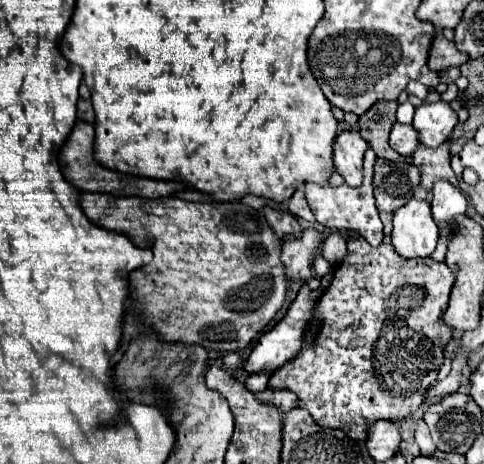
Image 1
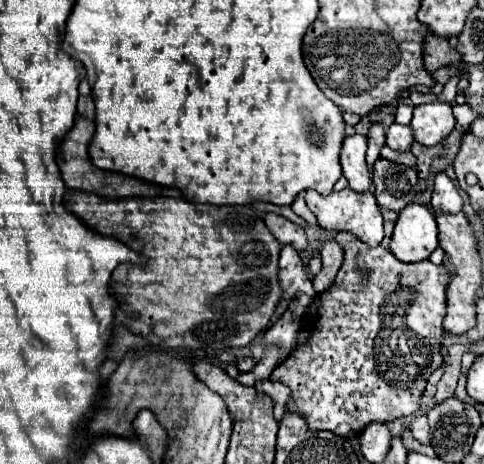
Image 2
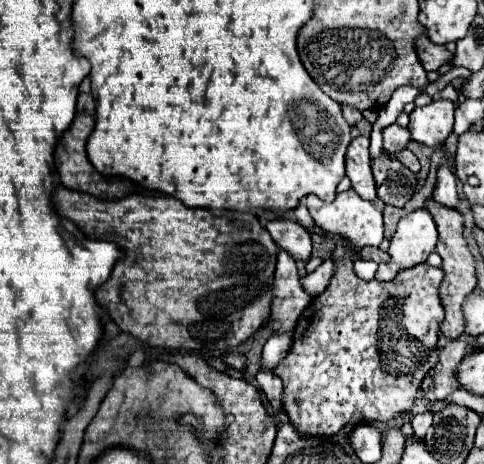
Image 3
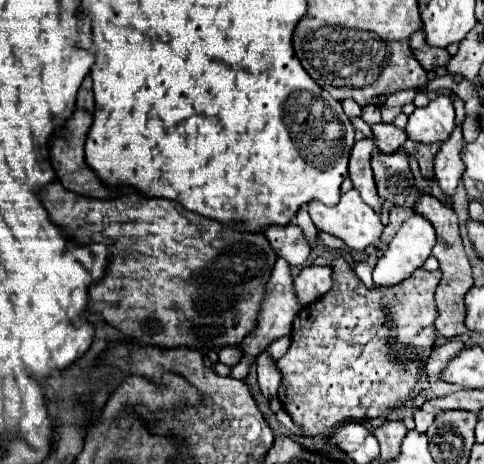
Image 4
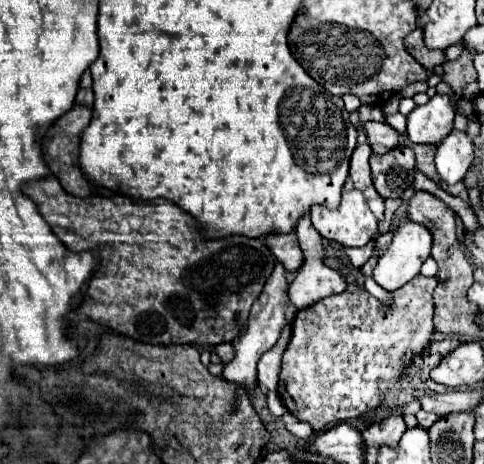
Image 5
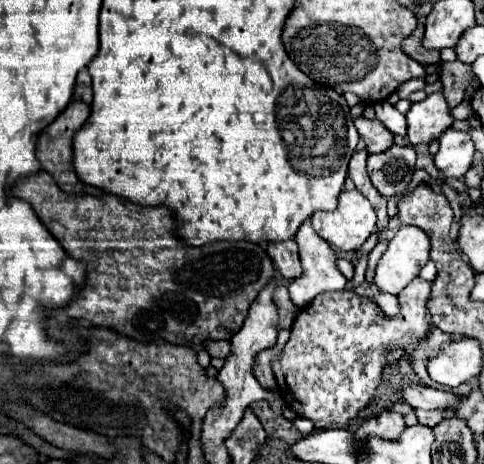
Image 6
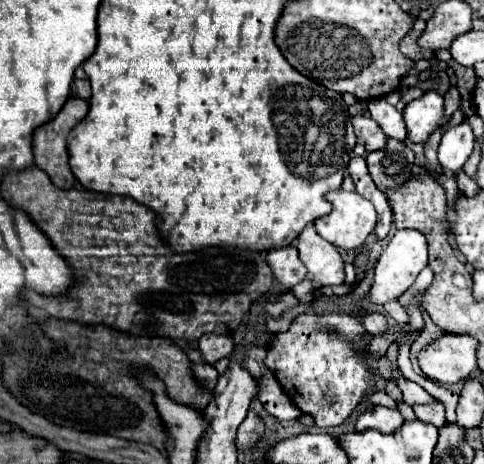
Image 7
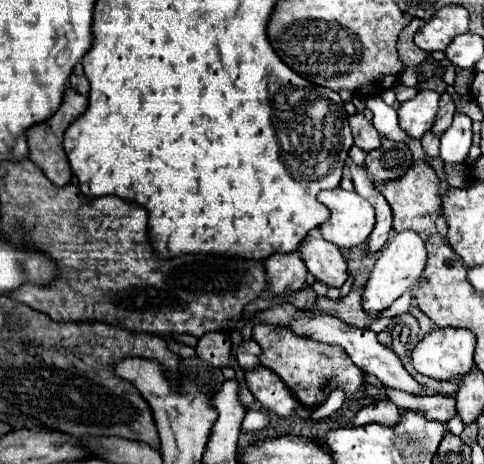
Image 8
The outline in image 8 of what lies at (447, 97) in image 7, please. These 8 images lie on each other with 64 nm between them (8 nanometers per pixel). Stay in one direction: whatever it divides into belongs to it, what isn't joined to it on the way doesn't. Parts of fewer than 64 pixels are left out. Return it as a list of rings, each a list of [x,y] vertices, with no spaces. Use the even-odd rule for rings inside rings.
[[[442,96],[442,98],[440,98],[440,110],[438,110],[436,122],[434,122],[434,126],[432,126],[432,132],[434,132],[436,136],[440,136],[440,134],[452,124],[454,112],[456,112],[456,108],[454,108],[452,98],[450,98],[450,96]]]

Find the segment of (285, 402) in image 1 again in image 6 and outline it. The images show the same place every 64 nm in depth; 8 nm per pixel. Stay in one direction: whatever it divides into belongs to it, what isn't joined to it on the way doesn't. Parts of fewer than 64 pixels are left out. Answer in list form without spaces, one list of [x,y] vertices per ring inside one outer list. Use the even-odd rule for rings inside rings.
[[[280,330],[276,346],[274,346],[274,348],[268,348],[268,350],[262,350],[262,352],[256,354],[254,376],[256,376],[256,380],[258,380],[266,390],[276,388],[276,380],[274,380],[274,372],[272,372],[270,362],[272,362],[272,358],[280,356],[280,350],[284,348],[284,344],[286,344],[286,340],[288,340],[288,334],[290,334],[290,330]]]

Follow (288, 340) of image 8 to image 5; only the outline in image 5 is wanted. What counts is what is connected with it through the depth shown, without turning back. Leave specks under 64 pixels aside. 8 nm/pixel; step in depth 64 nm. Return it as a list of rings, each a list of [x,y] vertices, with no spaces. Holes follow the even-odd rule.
[[[418,274],[400,290],[392,292],[394,296],[392,306],[384,306],[364,288],[348,284],[348,288],[342,294],[326,296],[314,302],[312,306],[298,310],[292,324],[292,338],[282,358],[282,370],[278,382],[280,400],[290,410],[290,414],[294,414],[298,420],[310,422],[314,432],[322,432],[330,426],[336,426],[344,420],[356,418],[364,412],[378,408],[384,398],[384,392],[398,386],[400,374],[406,372],[410,360],[416,354],[422,354],[422,350],[432,340],[434,332],[432,292],[436,284],[438,278],[426,278]]]

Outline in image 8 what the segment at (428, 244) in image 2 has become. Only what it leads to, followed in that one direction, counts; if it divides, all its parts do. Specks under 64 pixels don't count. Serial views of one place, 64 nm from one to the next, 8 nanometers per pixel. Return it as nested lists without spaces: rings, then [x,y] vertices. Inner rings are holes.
[[[406,230],[390,238],[364,286],[364,294],[362,294],[364,312],[368,312],[370,316],[376,316],[382,310],[386,310],[396,298],[400,298],[408,288],[412,288],[418,282],[420,274],[424,272],[424,264],[426,264],[426,246],[416,232]]]

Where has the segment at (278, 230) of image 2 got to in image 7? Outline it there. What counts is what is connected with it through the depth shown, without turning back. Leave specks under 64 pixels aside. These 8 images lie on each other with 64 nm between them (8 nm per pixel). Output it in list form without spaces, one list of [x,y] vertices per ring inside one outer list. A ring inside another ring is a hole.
[[[294,246],[270,250],[266,254],[266,260],[268,260],[268,266],[272,268],[274,278],[284,286],[282,290],[292,290],[306,276],[306,268],[300,262],[298,250]]]

